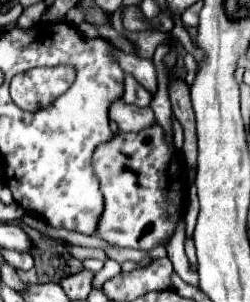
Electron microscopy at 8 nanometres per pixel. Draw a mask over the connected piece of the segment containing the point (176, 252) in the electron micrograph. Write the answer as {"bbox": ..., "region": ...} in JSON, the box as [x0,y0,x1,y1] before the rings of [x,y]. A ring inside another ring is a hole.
{"bbox":[167,231,197,285],"region":[[[185,231],[173,233],[171,243],[167,245],[167,253],[169,253],[169,259],[171,259],[173,267],[175,267],[175,273],[177,273],[185,283],[197,285],[197,275],[189,269],[187,255],[185,255],[185,251],[183,251],[183,241],[185,241]]]}

